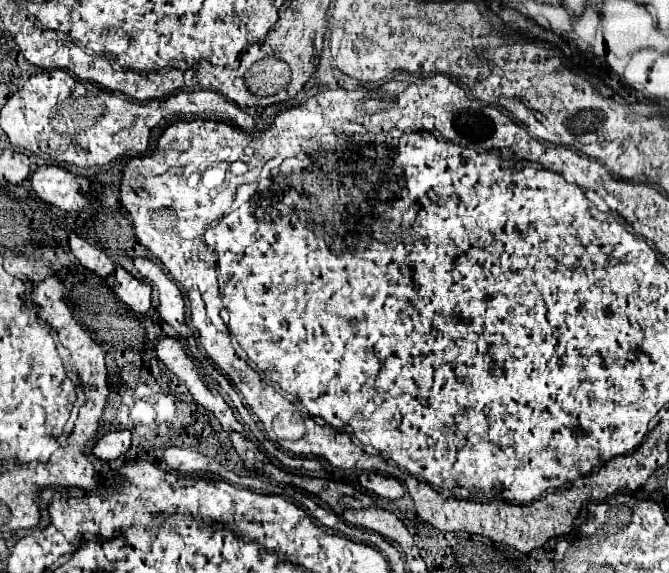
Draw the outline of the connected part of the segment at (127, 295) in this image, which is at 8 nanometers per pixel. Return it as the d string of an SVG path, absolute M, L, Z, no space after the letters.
M115 266L115 272L105 278L107 286L135 312L147 312L151 308L151 286L149 282L135 278L123 266Z

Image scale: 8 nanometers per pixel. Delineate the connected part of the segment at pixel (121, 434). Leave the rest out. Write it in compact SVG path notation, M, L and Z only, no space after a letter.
M119 430L119 432L105 434L93 446L93 454L101 460L115 460L115 458L123 456L129 448L131 448L131 432L129 430Z

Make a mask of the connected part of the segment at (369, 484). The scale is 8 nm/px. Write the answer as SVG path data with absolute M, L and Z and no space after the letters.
M363 472L359 476L359 482L367 492L373 492L373 494L377 494L381 498L389 498L389 500L401 498L405 492L405 488L399 480L395 480L393 476L377 474L377 472Z

